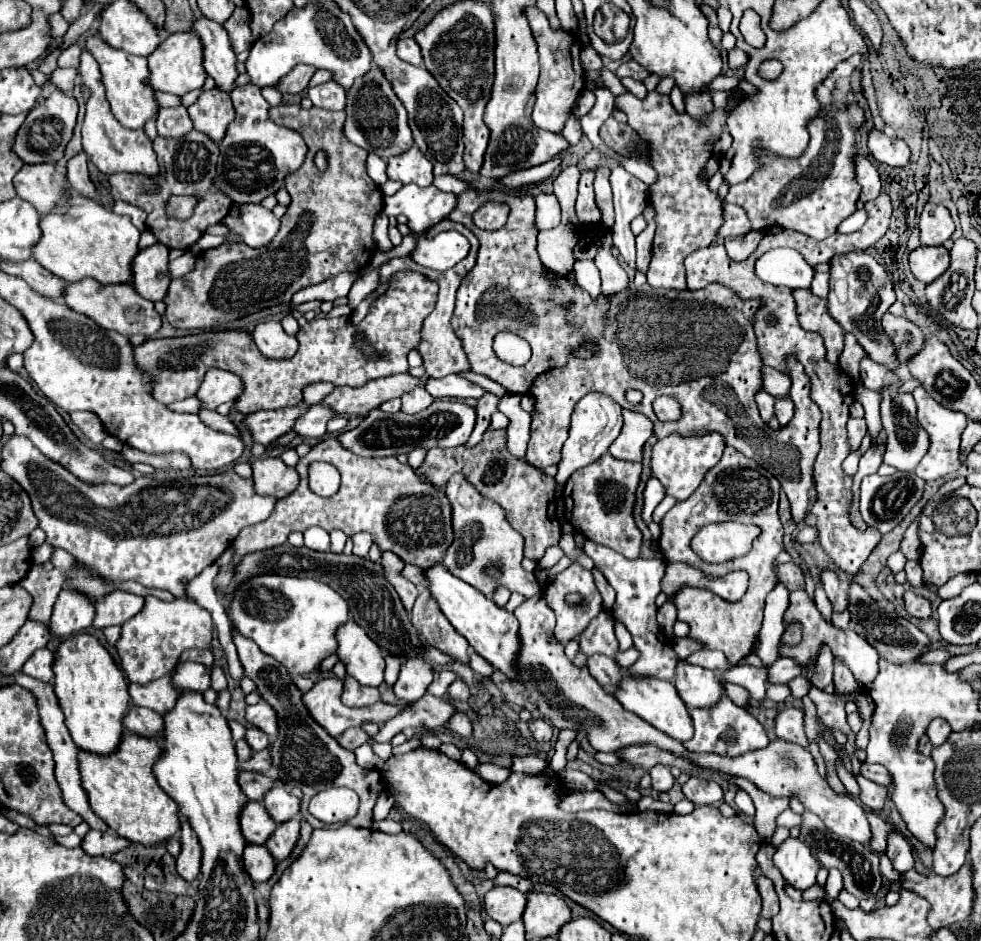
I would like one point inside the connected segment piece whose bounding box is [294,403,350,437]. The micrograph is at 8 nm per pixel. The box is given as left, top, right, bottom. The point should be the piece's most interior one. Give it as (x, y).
(313, 424)

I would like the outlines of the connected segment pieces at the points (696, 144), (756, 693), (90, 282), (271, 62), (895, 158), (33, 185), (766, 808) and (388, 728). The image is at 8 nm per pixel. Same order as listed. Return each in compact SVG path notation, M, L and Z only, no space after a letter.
M650 91L644 99L634 97L632 93L616 97L616 107L628 115L628 125L646 141L648 165L658 173L656 181L648 189L648 203L656 213L652 263L646 275L650 287L686 289L686 255L700 247L708 247L714 241L718 227L722 225L722 201L700 181L700 171L712 155L712 141L720 137L720 131L726 123L726 109L730 105L728 97L728 91L716 91L712 95L716 111L702 123L696 123L686 113L678 115L670 105L670 97L656 91Z
M740 663L738 667L732 667L732 669L724 671L722 673L722 681L738 683L738 685L746 687L750 691L750 695L756 701L760 701L760 703L766 699L766 695L764 695L764 689L766 689L766 669L758 669L758 667L750 667L750 665Z
M88 277L88 279L82 279L82 281L66 283L66 293L64 293L62 299L76 313L82 313L82 315L90 317L92 321L96 321L100 327L114 329L114 331L118 331L126 337L136 335L136 333L142 333L142 335L150 337L162 325L162 319L156 313L154 303L140 297L134 291L134 287L128 285L128 283L124 283L124 285L98 285L98 281Z
M320 1L318 7L308 3L304 9L292 9L284 19L280 19L272 33L260 37L246 59L246 73L250 83L258 87L276 85L298 63L314 65L316 69L326 69L332 73L332 79L338 81L346 91L358 77L364 77L372 67L372 57L350 17L342 13L334 1Z
M872 129L868 135L868 149L872 157L890 167L904 167L910 159L908 145L898 137L888 137L878 129Z
M24 165L16 177L14 187L18 197L32 203L40 215L46 215L54 205L68 195L64 175L54 175L54 165Z
M734 779L734 783L744 789L756 807L756 815L754 815L754 827L760 835L760 839L764 843L772 843L772 835L776 829L776 817L788 809L788 799L780 799L780 797L770 797L764 791L760 791L758 787L754 787L750 781L746 779Z
M426 693L410 709L406 709L404 713L390 719L384 727L380 727L380 731L378 731L378 735L374 739L378 743L386 743L406 727L436 729L444 721L448 721L452 715L454 715L454 707L446 699L438 699L438 697L432 697L432 695Z

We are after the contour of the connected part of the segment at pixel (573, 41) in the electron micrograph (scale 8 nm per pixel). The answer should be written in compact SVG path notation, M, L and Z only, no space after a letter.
M538 7L526 9L534 39L538 43L538 55L540 55L540 81L536 87L536 105L532 111L532 121L540 129L548 131L562 131L566 123L566 111L572 107L580 91L584 89L586 75L584 69L580 67L580 41L576 35L566 33L566 31L554 31L548 25L548 19Z

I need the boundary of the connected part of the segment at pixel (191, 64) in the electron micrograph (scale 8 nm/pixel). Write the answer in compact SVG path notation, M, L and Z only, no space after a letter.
M192 31L168 35L168 39L162 41L162 45L158 45L158 49L154 49L154 53L148 57L148 69L150 77L146 83L154 91L186 95L192 89L200 89L206 81L206 71L202 67L202 43L198 41L198 35Z

